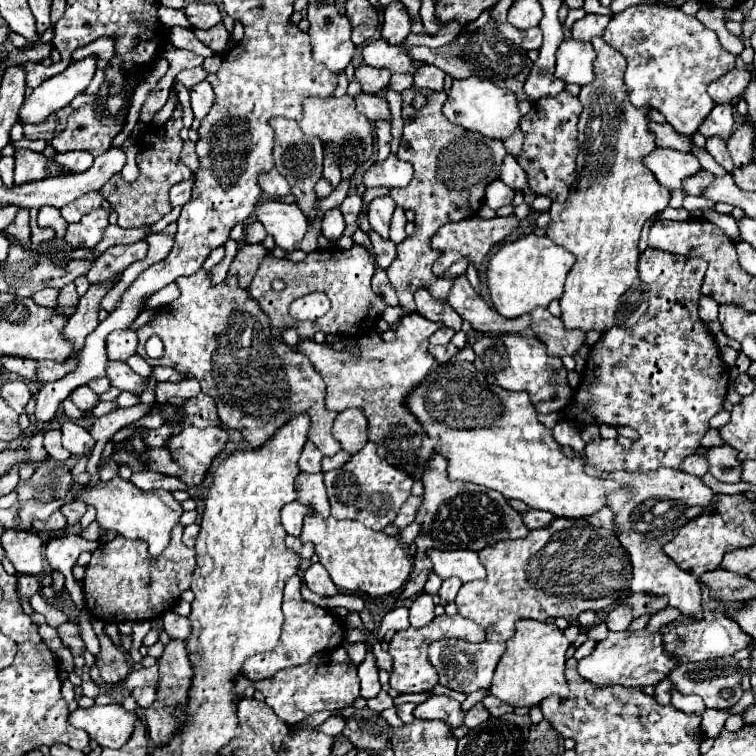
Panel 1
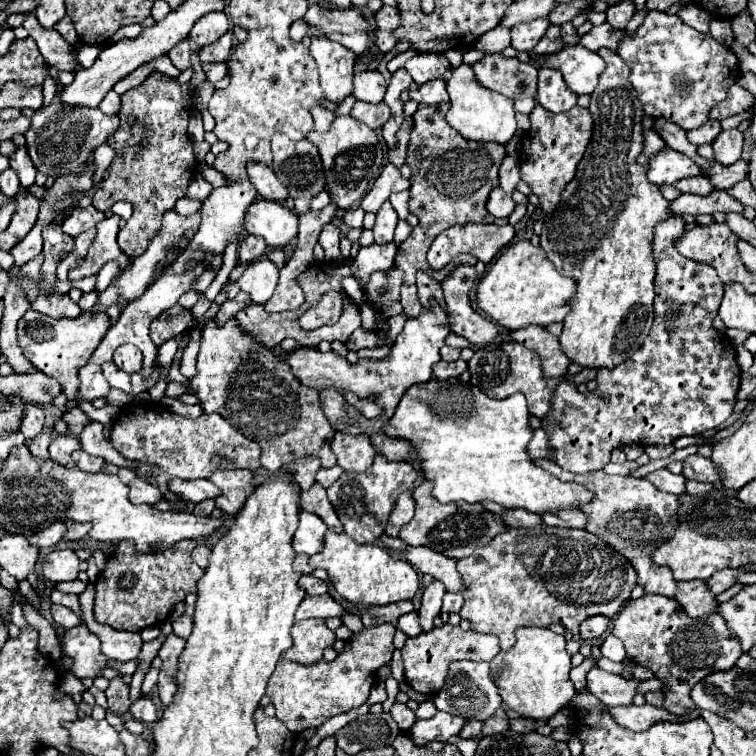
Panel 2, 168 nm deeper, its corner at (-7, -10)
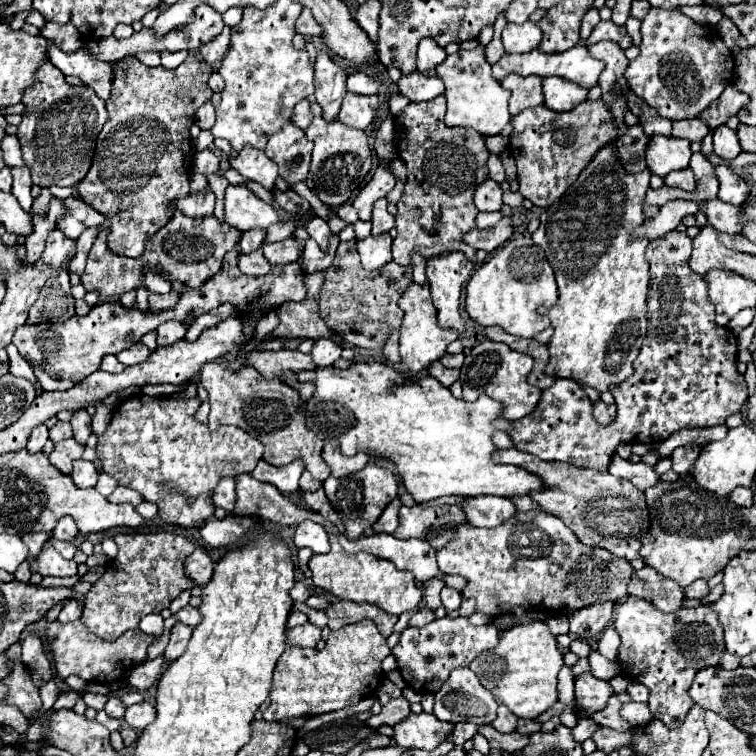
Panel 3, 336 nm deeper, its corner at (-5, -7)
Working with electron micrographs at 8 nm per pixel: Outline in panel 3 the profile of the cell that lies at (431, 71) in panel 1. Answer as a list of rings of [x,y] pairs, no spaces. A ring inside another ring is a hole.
[[[413,72],[409,76],[401,76],[397,86],[399,86],[399,92],[403,96],[407,96],[411,102],[433,100],[445,92],[441,78],[437,78],[437,76],[429,78],[429,76],[423,76],[419,72]]]

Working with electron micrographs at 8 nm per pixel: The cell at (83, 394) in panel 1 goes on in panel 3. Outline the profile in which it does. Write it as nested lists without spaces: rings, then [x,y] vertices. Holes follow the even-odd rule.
[[[57,422],[51,430],[49,430],[49,438],[53,442],[61,442],[61,440],[67,440],[67,438],[73,438],[73,432],[71,432],[71,424],[69,422]]]

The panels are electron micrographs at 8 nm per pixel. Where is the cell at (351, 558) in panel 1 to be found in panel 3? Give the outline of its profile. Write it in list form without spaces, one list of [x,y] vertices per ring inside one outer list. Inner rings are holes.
[[[331,536],[331,550],[327,554],[313,554],[309,560],[309,570],[313,584],[339,596],[341,600],[353,602],[369,602],[383,608],[389,614],[401,614],[405,610],[413,610],[421,602],[421,588],[415,586],[411,572],[401,572],[393,562],[377,558],[369,552],[345,554],[343,548]]]

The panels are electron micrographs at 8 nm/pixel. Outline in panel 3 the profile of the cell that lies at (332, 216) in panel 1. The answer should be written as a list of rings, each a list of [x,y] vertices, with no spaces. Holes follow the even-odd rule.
[[[319,216],[311,218],[311,220],[305,224],[305,230],[307,230],[309,236],[319,244],[321,250],[327,250],[327,248],[329,248],[329,238],[333,236],[333,232],[331,232],[329,224],[327,224],[323,218],[319,218]]]

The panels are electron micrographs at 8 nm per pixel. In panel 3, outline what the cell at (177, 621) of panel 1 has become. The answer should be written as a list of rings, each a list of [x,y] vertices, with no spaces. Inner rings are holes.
[[[185,606],[183,610],[177,612],[177,620],[183,622],[183,624],[187,624],[187,626],[197,626],[201,622],[201,614],[193,606]]]

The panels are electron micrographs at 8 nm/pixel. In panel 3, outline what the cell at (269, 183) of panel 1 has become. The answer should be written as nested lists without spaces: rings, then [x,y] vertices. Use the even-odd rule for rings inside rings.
[[[245,146],[239,152],[239,156],[231,160],[231,166],[247,180],[255,180],[261,186],[265,186],[267,190],[275,188],[275,180],[279,176],[277,164],[273,164],[273,160],[269,160],[269,156],[265,156],[265,150]]]

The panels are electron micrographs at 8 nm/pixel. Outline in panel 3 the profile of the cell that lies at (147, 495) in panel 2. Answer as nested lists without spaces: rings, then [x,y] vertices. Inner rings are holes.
[[[117,486],[115,488],[115,492],[109,496],[109,500],[111,502],[129,502],[129,504],[133,504],[133,506],[137,506],[137,504],[141,504],[143,500],[141,500],[141,494],[137,492],[137,490],[133,490],[133,488],[125,488],[125,486]]]

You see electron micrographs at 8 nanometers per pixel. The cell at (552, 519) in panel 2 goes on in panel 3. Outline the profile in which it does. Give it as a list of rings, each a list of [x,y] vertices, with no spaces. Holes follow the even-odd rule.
[[[521,496],[521,498],[513,498],[513,504],[517,506],[519,512],[533,512],[533,510],[541,510],[537,502],[533,502],[529,496]]]

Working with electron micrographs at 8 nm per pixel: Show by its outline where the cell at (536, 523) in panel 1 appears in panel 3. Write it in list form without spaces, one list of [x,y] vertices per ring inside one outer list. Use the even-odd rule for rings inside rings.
[[[499,496],[467,498],[463,510],[467,514],[469,524],[477,528],[495,528],[507,522],[517,512],[515,504],[509,498],[499,498]]]

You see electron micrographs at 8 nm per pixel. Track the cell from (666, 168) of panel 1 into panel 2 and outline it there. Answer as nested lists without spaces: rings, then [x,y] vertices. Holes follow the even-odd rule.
[[[665,147],[649,159],[647,177],[655,185],[675,185],[681,177],[687,175],[699,175],[699,167],[679,151]]]

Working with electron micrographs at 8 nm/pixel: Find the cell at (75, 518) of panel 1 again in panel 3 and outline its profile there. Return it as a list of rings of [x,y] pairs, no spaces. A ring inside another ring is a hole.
[[[63,516],[55,530],[53,530],[53,536],[59,538],[59,540],[73,540],[77,536],[77,526],[75,526],[75,520],[69,518],[69,516]]]

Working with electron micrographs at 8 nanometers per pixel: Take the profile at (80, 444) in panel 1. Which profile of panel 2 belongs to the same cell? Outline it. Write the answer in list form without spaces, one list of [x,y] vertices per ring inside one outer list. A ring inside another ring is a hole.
[[[75,451],[73,461],[75,461],[75,465],[77,465],[81,471],[85,471],[85,473],[99,473],[101,467],[103,467],[103,459],[93,457],[93,455],[87,455],[85,451]]]

